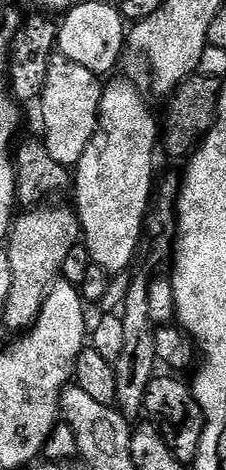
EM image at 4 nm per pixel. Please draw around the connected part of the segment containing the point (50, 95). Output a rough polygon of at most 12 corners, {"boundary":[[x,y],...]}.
{"boundary":[[52,55],[41,142],[78,167],[99,128],[100,76]]}

